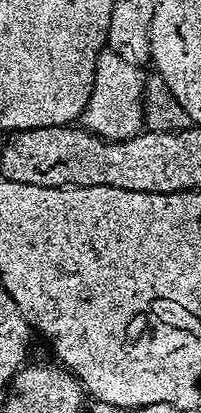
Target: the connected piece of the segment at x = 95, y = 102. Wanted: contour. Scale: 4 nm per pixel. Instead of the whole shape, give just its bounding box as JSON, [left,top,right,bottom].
[81,49,144,140]

